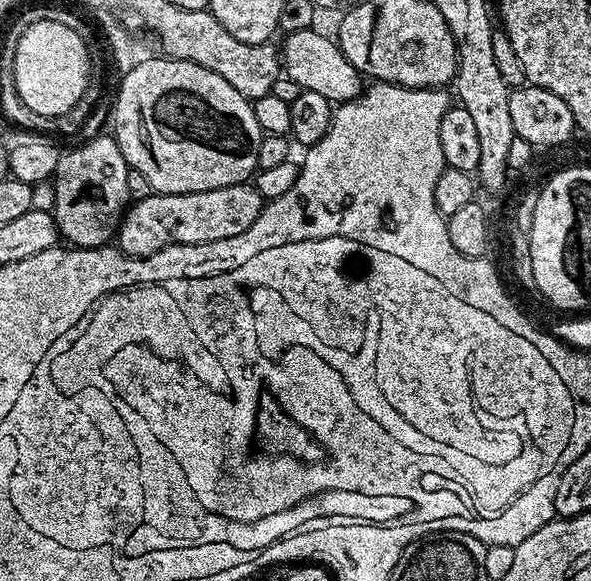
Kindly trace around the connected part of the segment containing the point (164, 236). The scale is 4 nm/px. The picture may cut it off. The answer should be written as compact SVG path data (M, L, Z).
M251 184L188 194L151 192L148 195L135 200L140 202L132 201L119 224L118 249L130 258L148 258L166 246L192 246L232 238L248 230L265 205Z

